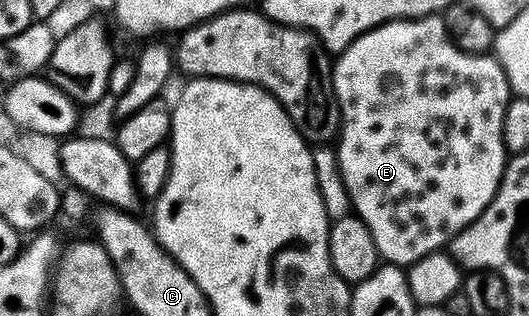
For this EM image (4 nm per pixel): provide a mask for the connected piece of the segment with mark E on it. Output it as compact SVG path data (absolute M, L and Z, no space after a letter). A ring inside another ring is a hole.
M442 16L386 21L385 24L360 35L351 46L334 58L331 82L339 104L339 174L349 191L354 216L360 217L369 227L373 243L377 243L380 258L392 265L410 267L417 259L442 250L452 237L456 237L465 226L473 223L473 219L477 219L477 215L481 215L481 211L485 211L501 183L503 170L507 168L509 154L503 142L503 120L505 107L513 94L498 60L491 55L461 51L447 34Z

